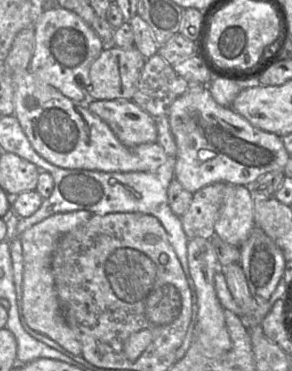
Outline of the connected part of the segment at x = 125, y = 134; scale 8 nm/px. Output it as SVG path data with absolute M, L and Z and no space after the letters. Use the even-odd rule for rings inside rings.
M93 100L87 109L103 120L127 147L157 141L154 118L132 100Z

